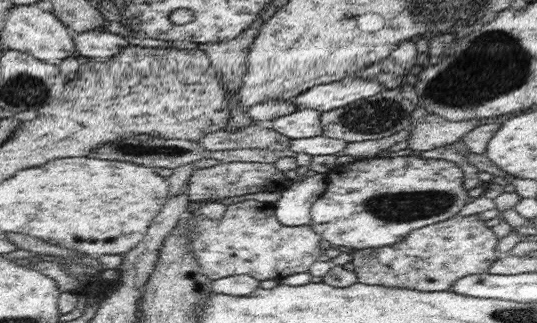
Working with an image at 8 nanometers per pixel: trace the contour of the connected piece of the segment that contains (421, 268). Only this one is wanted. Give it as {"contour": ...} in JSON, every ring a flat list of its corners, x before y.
{"contour":[[478,214,455,215,412,230,395,244,352,250,354,272,363,284,414,288,421,292,450,290,453,283,463,276,488,272,498,259,498,238,487,223]]}

